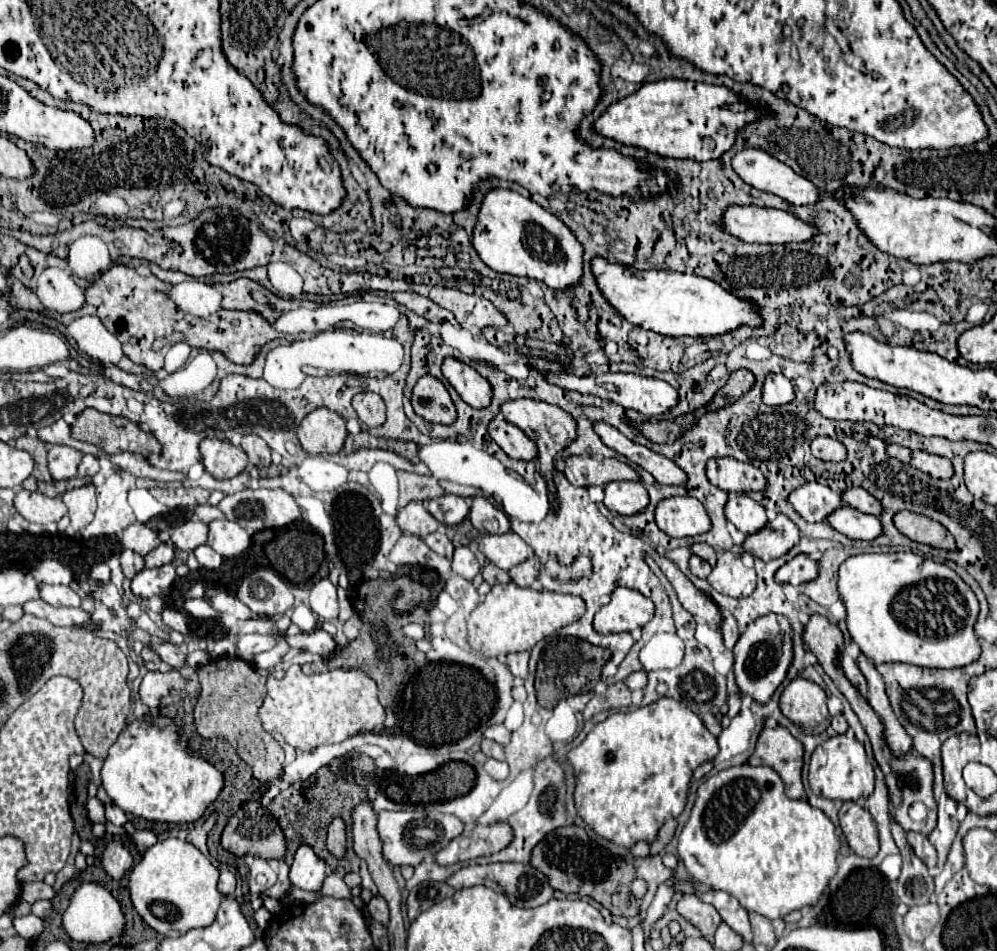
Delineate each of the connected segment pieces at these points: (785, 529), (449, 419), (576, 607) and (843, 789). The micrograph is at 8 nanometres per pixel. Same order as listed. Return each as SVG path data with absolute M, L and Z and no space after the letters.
M777 515L763 529L747 535L743 549L757 559L771 561L785 555L793 545L797 545L799 537L801 533L797 525L785 515Z
M425 375L417 381L411 397L413 409L417 415L421 415L429 423L453 423L457 413L455 405L449 397L449 391L439 379L433 379L431 375Z
M515 583L493 585L485 601L467 619L469 645L487 657L499 657L501 653L531 651L535 643L551 637L557 629L579 621L585 615L585 601L577 595L535 591L531 587L517 587Z
M853 733L835 735L821 743L819 747L815 747L809 761L809 787L815 795L827 799L857 801L859 797L869 797L873 793L873 785L875 785L873 765L867 759L863 743L859 743Z

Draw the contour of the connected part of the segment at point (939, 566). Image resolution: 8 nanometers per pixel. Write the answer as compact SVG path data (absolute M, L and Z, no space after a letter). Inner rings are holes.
M911 551L855 555L841 563L837 589L847 607L847 629L875 665L897 661L955 669L973 663L981 655L973 633L979 613L977 597L945 563ZM915 629L925 629L925 637Z

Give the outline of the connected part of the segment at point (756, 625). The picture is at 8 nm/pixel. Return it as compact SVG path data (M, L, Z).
M769 613L759 619L755 619L751 625L747 625L747 631L741 635L741 639L735 645L735 679L737 687L743 695L751 695L759 703L767 703L773 695L773 691L781 685L785 679L785 673L789 669L793 651L791 651L791 625L783 615Z

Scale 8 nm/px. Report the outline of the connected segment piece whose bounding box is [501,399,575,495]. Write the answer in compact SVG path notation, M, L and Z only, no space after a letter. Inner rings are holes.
M513 399L513 401L505 401L501 405L501 415L505 417L505 421L509 421L511 425L519 427L531 441L535 441L537 449L539 449L539 463L541 463L541 473L547 481L547 491L549 495L553 495L553 481L549 479L551 471L553 471L553 461L557 457L557 453L561 449L565 449L573 439L575 439L575 423L573 417L563 411L561 407L549 405L545 401L537 401L537 399Z

